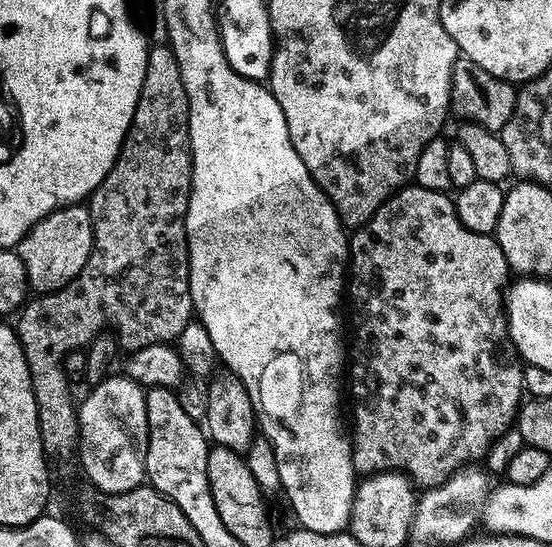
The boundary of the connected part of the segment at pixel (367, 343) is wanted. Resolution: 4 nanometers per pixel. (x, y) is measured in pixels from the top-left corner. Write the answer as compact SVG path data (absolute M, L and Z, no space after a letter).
M405 185L400 188L396 194L390 196L385 203L370 217L370 221L364 224L351 236L350 239L350 295L352 291L352 303L356 306L356 340L353 341L352 347L356 350L356 364L352 367L352 415L356 418L356 424L351 424L350 438L352 440L352 465L354 469L364 477L373 473L381 473L383 471L398 471L408 476L417 488L427 489L438 486L440 483L446 482L456 471L467 468L469 465L476 465L487 456L491 450L493 443L500 438L505 431L513 426L514 420L520 410L520 404L525 398L524 390L524 368L525 364L521 360L521 355L516 351L515 343L511 339L508 331L508 316L505 310L506 291L509 286L510 268L506 257L502 253L502 249L498 245L498 241L492 235L483 235L482 233L474 233L470 229L466 229L466 225L460 223L460 218L456 212L456 204L443 191L435 191L434 189L426 189L415 185Z

